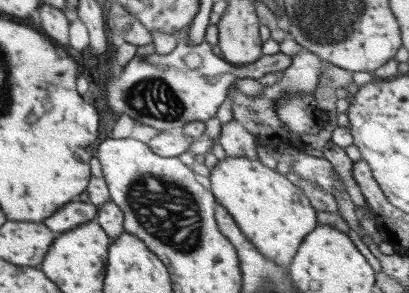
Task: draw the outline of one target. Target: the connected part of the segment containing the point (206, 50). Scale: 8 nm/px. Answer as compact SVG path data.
M181 42L169 54L137 55L135 54L123 67L121 74L113 78L110 74L106 83L107 104L113 113L121 115L127 114L129 118L139 124L146 124L158 131L167 131L171 128L182 128L185 123L193 120L205 122L212 119L217 112L217 107L227 95L227 89L240 77L250 77L259 79L265 74L281 72L283 67L287 67L292 60L291 55L277 53L261 55L254 63L246 65L231 65L226 60L217 57L211 52L210 46L205 42L195 46L183 46Z

